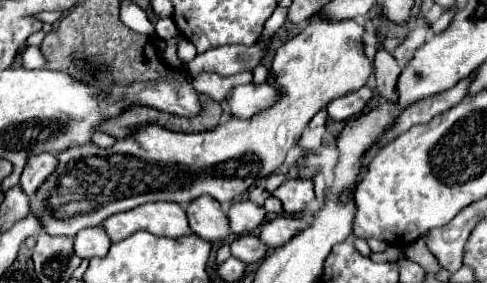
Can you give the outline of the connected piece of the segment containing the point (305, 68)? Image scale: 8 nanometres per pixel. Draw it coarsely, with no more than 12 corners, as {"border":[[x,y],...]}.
{"border":[[307,22],[283,98],[203,134],[145,126],[73,146],[37,190],[75,236],[147,202],[229,204],[373,72],[365,28]]}

